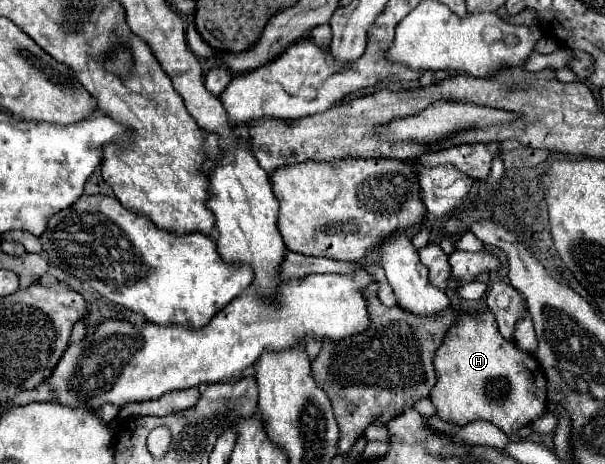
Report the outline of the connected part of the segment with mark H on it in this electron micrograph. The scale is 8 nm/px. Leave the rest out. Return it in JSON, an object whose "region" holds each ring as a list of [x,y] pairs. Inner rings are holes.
{"region":[[[481,311],[477,315],[463,315],[457,321],[457,325],[451,327],[449,333],[445,335],[441,347],[435,353],[433,365],[437,371],[437,383],[431,389],[429,399],[435,405],[435,415],[441,417],[443,421],[467,425],[471,421],[483,419],[497,425],[505,435],[513,435],[527,423],[541,417],[547,407],[547,391],[545,391],[547,379],[543,375],[541,363],[535,359],[535,355],[521,351],[515,345],[515,341],[501,337],[491,311]]]}

